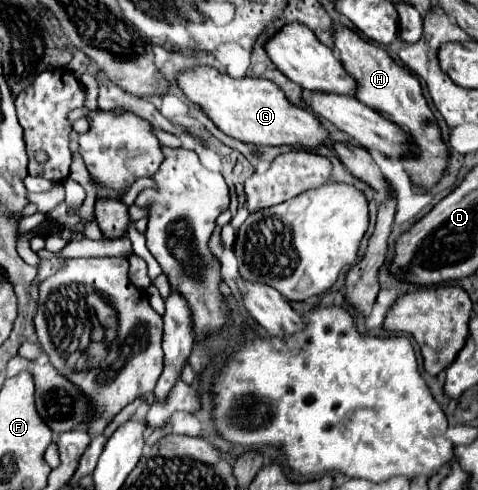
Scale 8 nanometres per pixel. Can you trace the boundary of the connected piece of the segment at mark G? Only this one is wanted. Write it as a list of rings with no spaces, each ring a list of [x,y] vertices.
[[[197,65],[177,75],[177,85],[185,97],[199,105],[203,113],[225,135],[251,145],[291,145],[303,149],[315,149],[327,141],[327,131],[317,121],[315,113],[303,107],[295,107],[287,101],[283,91],[267,79],[257,77],[229,77],[209,65]]]

